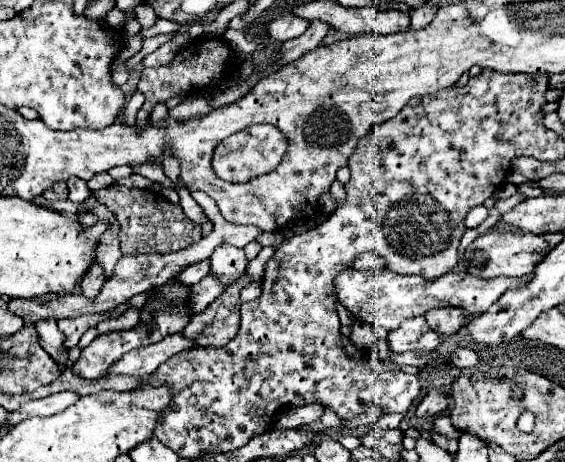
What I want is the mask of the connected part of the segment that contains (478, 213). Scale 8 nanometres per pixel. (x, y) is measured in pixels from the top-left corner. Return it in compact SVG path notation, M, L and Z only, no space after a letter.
M486 205L474 207L474 209L468 213L468 217L466 217L466 225L468 225L468 227L478 227L486 217L488 217L488 207L486 207Z

